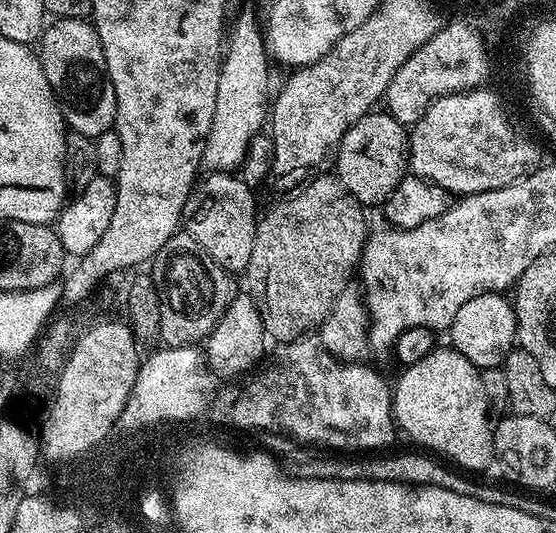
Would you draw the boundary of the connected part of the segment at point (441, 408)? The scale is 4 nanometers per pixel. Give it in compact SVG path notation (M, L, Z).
M435 348L431 354L424 356L416 364L405 367L398 378L398 387L392 390L392 413L394 421L410 438L415 438L427 451L439 450L447 454L455 467L466 470L482 470L491 465L494 444L492 441L492 418L486 415L488 403L482 387L482 376L479 367L474 366L459 350L453 348Z

